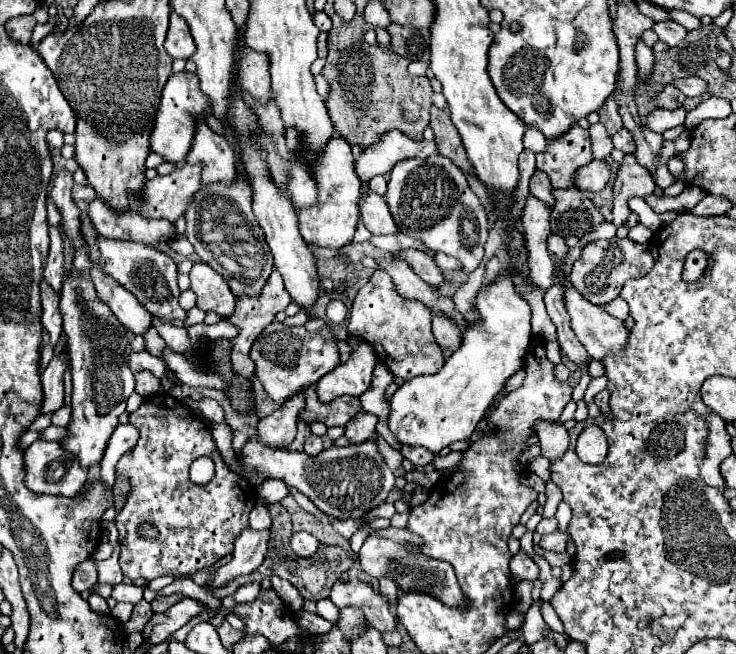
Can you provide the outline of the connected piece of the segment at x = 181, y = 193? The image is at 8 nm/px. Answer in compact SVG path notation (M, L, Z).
M181 164L167 176L155 176L153 180L147 180L147 184L139 192L129 190L129 208L133 212L139 212L145 218L163 218L163 220L175 222L179 216L183 216L189 198L199 188L201 188L201 166Z

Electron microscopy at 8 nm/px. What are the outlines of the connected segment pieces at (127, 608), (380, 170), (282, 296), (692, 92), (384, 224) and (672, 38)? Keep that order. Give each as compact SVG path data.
M117 602L117 606L111 610L111 616L119 622L127 622L129 616L131 616L131 610L133 610L133 604L125 604L125 602Z
M391 130L383 134L373 146L363 150L363 154L355 160L355 168L359 178L367 182L377 174L389 174L397 162L411 158L429 158L435 152L435 142L415 142L401 130Z
M277 270L271 272L271 276L269 276L269 280L267 280L267 284L265 284L265 288L263 288L263 292L261 292L259 298L237 298L237 306L235 306L233 316L229 316L229 322L239 328L239 336L231 340L231 342L233 342L231 362L233 362L233 370L235 370L239 376L253 378L253 368L255 368L255 366L253 366L253 360L249 358L249 350L251 350L255 338L261 334L261 330L263 330L267 324L271 324L273 318L275 318L275 314L281 312L281 310L285 310L289 302L291 302L291 296L287 294L287 290L285 290L285 286L283 286L283 278L281 278L281 274L279 274Z
M689 76L689 78L685 78L685 80L671 80L671 84L675 86L675 88L679 88L685 96L689 96L689 98L693 98L693 96L699 96L699 94L705 94L705 84L703 84L703 80L701 78L695 78L695 76Z
M369 190L367 194L361 196L359 210L361 210L363 224L371 234L395 234L397 232L397 226L389 214L387 202L383 196Z
M665 20L665 22L657 22L653 26L653 32L659 36L659 40L667 42L669 46L677 46L685 36L687 36L687 30L683 26L679 26L677 22L673 20Z

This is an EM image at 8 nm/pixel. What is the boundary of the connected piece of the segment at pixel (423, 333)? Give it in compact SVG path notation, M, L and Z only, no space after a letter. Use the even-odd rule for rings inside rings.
M375 270L353 300L349 334L371 344L379 362L385 364L399 382L405 382L419 374L435 374L443 366L443 352L431 334L431 318L433 314L429 314L421 302L403 300L395 292L393 282L389 282L389 276L385 276L383 270Z

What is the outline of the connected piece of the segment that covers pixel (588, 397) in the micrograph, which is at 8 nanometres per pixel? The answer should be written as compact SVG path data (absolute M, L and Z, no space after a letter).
M607 378L592 379L585 392L584 401L586 403L593 402L593 398L595 397L595 395L606 388L607 382Z

